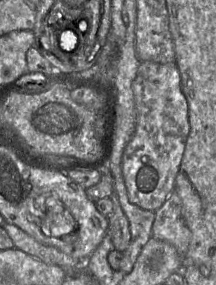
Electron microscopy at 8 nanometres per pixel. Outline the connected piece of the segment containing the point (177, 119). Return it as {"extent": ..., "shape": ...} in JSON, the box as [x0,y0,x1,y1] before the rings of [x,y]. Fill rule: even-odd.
{"extent":[122,61,190,210],"shape":[[[141,61],[132,85],[137,125],[125,147],[122,174],[129,201],[145,210],[159,209],[172,191],[190,132],[189,106],[175,63]]]}

